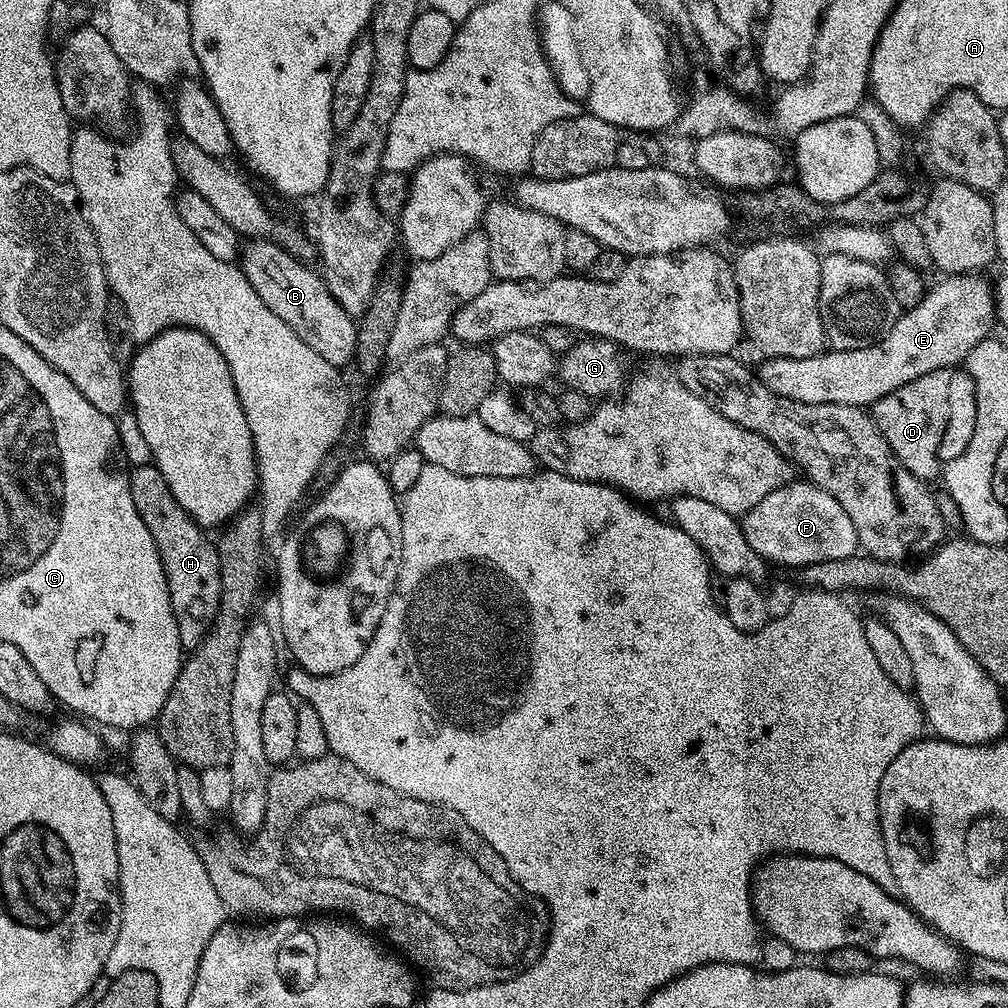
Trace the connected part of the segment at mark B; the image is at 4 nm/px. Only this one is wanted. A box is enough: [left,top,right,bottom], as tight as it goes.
[238,238,357,369]

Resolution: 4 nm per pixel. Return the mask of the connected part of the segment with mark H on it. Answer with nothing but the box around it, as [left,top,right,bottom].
[128,464,220,646]

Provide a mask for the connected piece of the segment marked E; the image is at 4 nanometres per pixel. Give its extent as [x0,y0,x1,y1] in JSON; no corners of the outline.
[758,274,996,409]

